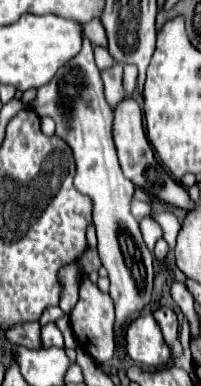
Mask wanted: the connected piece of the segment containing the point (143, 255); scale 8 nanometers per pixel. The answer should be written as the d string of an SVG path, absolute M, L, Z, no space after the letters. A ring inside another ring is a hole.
M84 36L80 54L72 58L56 76L38 90L36 114L50 116L56 122L56 136L66 140L76 158L76 178L74 186L78 192L94 200L94 224L98 234L98 254L102 266L108 270L110 278L110 298L116 306L116 358L126 358L124 326L128 318L150 304L152 282L154 282L154 254L146 248L138 222L130 214L130 200L134 194L134 184L124 178L114 140L112 140L112 108L104 98L100 70L94 62L92 44Z

